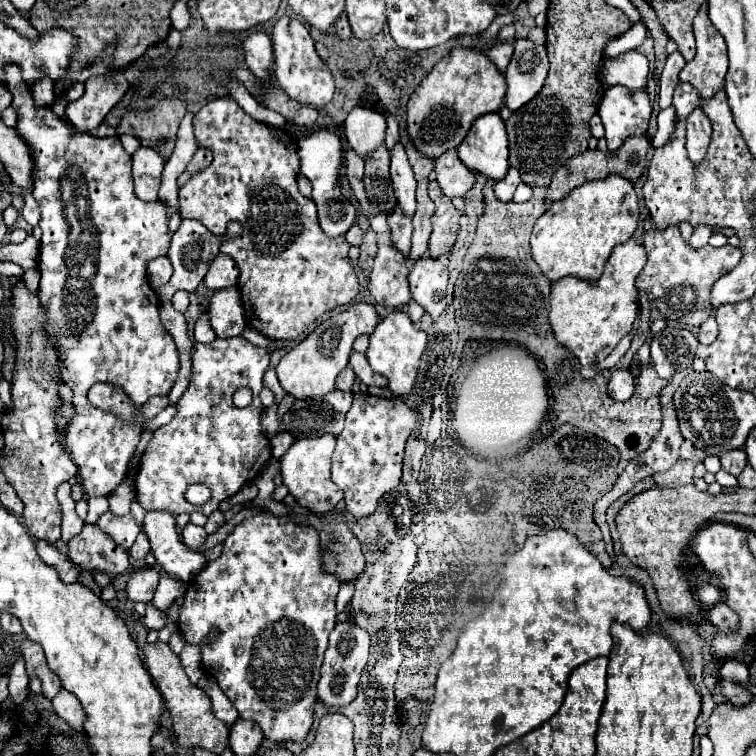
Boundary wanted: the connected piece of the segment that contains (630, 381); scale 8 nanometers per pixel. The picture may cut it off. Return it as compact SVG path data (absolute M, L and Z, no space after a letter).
M616 370L608 382L608 394L614 402L626 402L634 394L634 378L628 370Z

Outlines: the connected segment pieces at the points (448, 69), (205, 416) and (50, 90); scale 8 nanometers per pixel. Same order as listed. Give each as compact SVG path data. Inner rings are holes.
M454 48L420 82L408 100L406 132L412 146L426 158L436 160L442 152L456 148L468 134L470 124L504 104L506 80L498 68L474 48Z
M232 336L216 338L212 344L194 342L190 358L190 384L176 402L176 416L152 434L144 456L140 458L136 500L146 512L202 512L208 516L222 500L234 496L244 484L252 482L272 456L270 440L262 434L260 426L264 406L258 398L264 388L262 376L270 362L268 350L254 346L242 336ZM242 386L252 390L252 404L236 408L232 404L232 394ZM196 482L206 484L212 490L210 500L202 506L194 506L184 498L186 488Z
M42 76L40 80L36 80L36 84L32 84L32 94L36 106L52 106L52 102L56 100L54 84L48 76Z

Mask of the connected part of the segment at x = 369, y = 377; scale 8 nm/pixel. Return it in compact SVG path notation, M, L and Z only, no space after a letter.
M352 352L350 356L350 366L354 368L356 376L360 378L362 384L366 386L378 386L378 388L386 388L388 386L388 380L382 378L378 372L374 372L366 360L364 354L358 354L358 352Z

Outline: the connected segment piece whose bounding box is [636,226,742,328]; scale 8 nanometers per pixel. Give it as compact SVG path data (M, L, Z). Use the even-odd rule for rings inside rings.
M668 226L666 230L648 230L642 236L642 244L646 248L648 260L636 278L636 288L652 296L664 318L698 328L714 312L710 304L710 290L714 282L740 262L740 248L730 244L722 248L714 248L710 244L704 248L692 248L680 236L678 226Z

